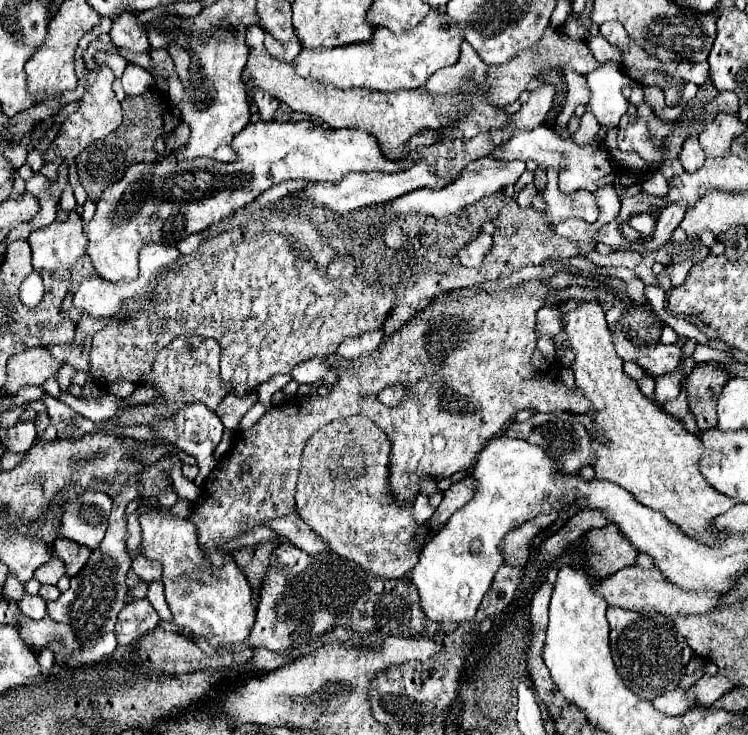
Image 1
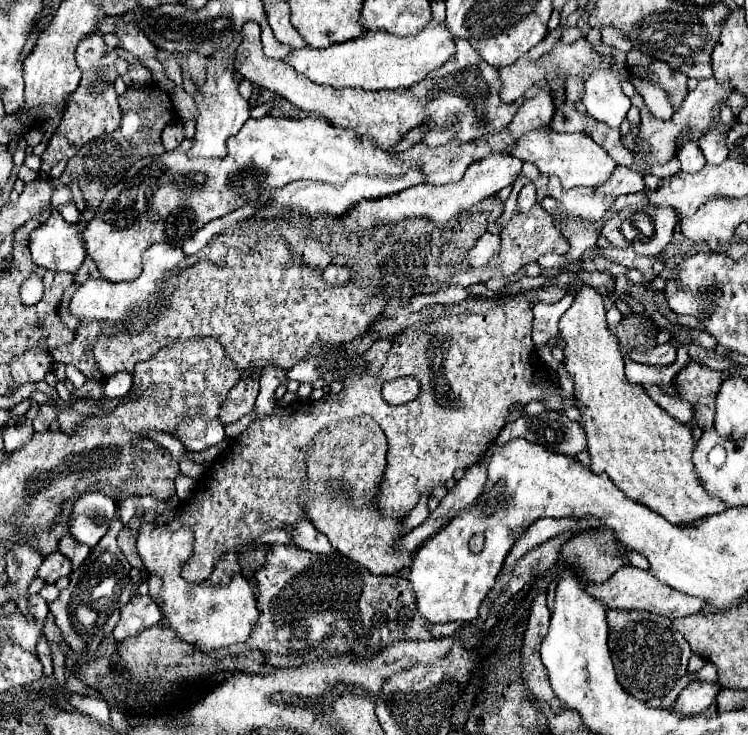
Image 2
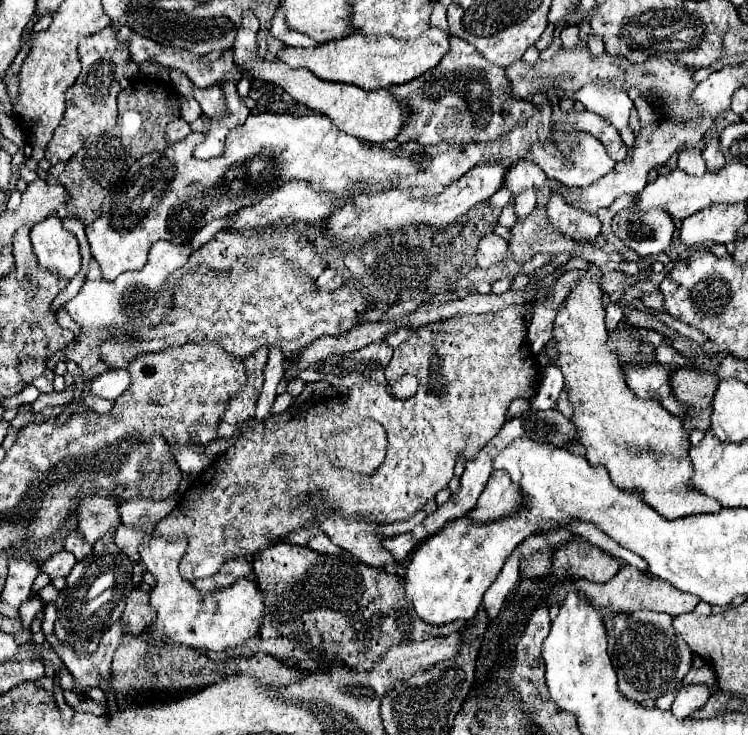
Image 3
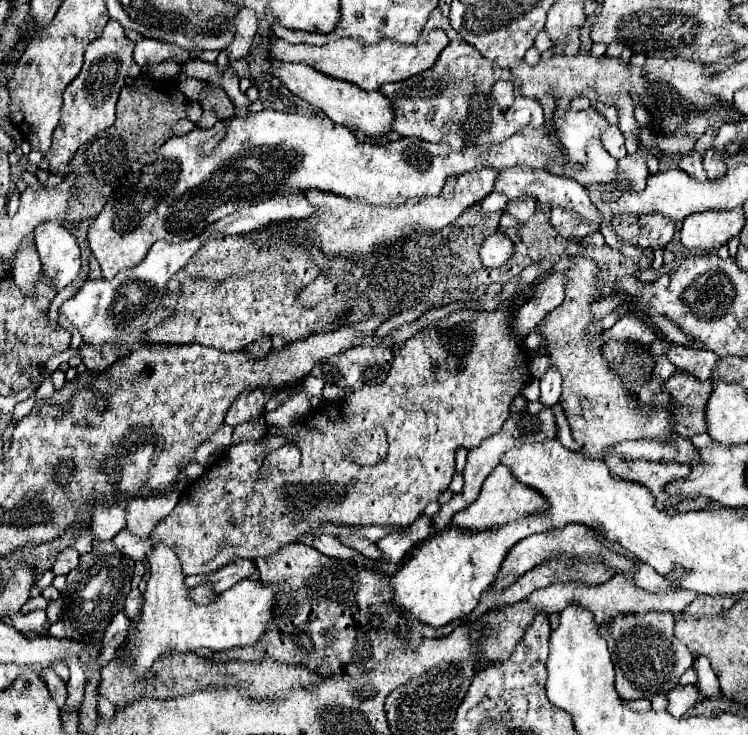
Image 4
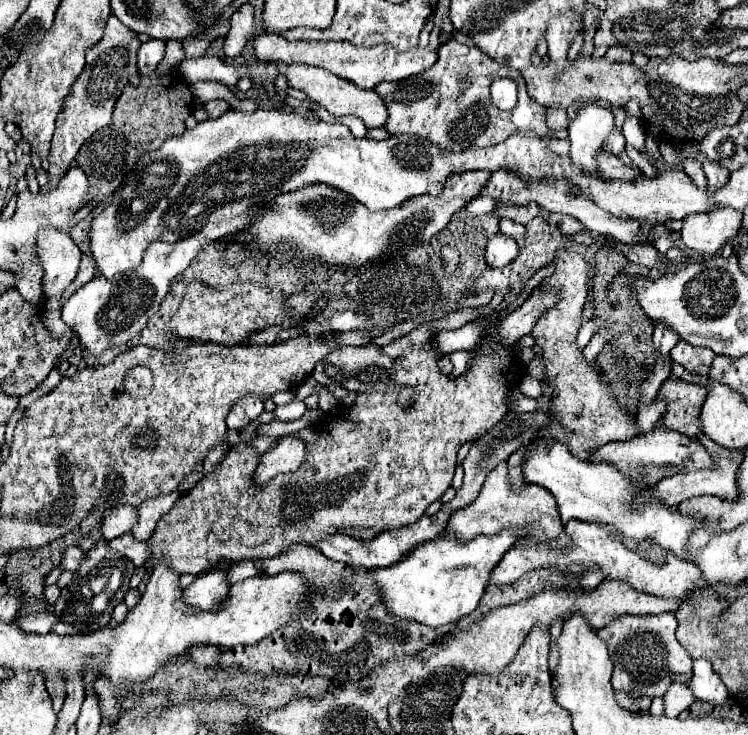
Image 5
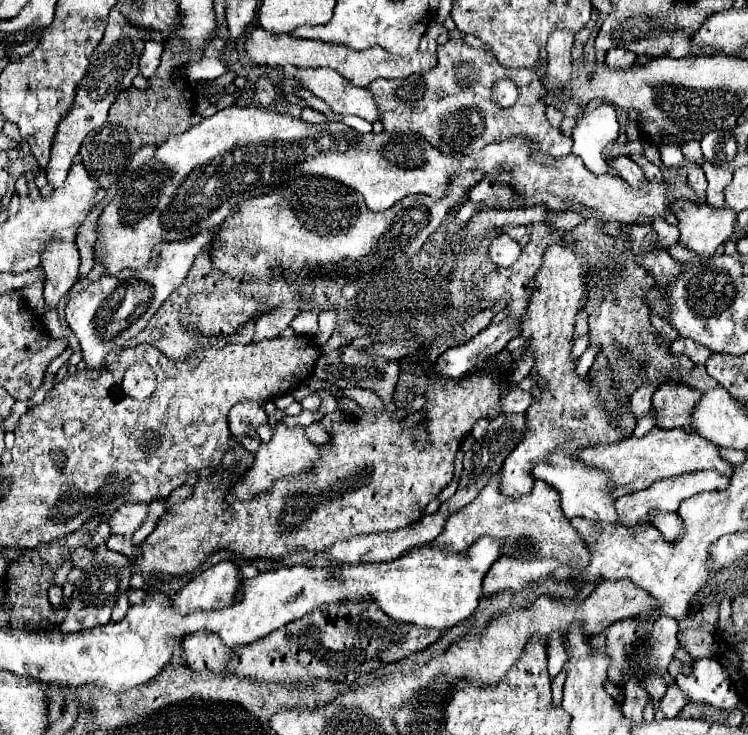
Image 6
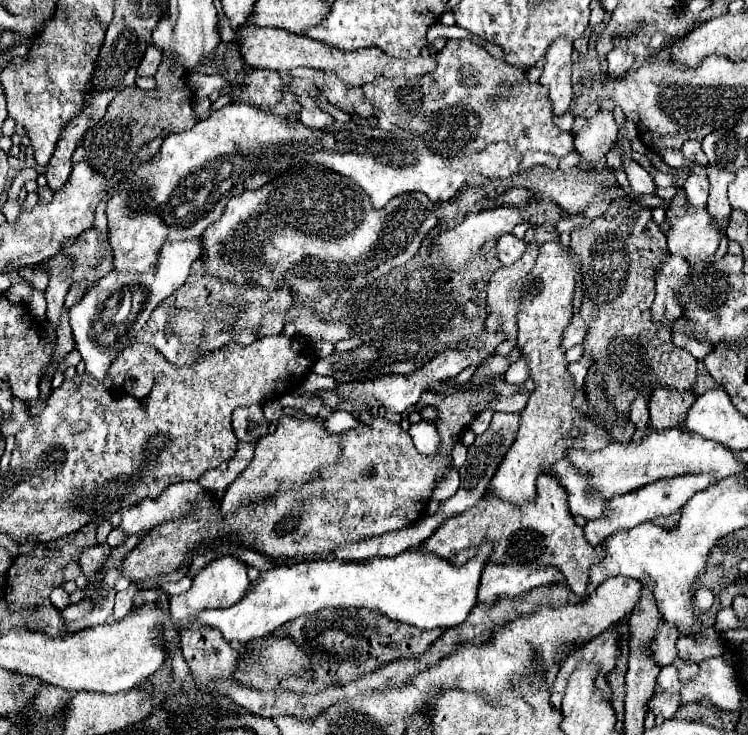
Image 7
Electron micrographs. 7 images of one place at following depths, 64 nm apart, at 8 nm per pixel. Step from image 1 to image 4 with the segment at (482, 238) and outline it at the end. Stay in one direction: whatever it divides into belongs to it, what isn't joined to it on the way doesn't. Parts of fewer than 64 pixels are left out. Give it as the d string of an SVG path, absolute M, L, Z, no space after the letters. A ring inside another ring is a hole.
M496 232L490 238L486 238L486 242L482 244L482 250L480 250L480 258L482 258L484 266L488 266L488 268L504 266L512 254L514 254L514 242L508 236L504 236L502 232Z

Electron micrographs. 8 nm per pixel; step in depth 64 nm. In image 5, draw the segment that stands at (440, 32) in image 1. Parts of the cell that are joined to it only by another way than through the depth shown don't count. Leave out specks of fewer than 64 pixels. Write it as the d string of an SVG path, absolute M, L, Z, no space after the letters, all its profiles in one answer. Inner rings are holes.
M268 32L254 38L254 54L262 62L284 62L284 64L302 62L310 66L320 66L336 76L354 82L364 90L372 90L376 84L384 80L392 82L392 80L404 80L412 74L420 74L422 70L428 68L428 62L430 66L436 62L436 50L430 50L428 54L428 48L414 48L400 54L386 44L378 44L372 48L358 48L350 42L288 42L284 36Z

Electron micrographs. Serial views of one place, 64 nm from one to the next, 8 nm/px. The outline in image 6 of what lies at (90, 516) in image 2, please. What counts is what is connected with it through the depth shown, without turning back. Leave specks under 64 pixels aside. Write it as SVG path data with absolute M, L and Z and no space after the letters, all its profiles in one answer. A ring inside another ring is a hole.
M124 504L112 516L112 534L128 534L132 536L148 516L148 504Z

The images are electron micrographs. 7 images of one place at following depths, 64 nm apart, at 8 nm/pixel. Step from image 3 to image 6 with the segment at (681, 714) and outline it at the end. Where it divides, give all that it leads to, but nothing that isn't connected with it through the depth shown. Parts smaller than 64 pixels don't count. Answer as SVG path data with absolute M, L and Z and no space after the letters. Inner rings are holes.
M674 684L666 690L664 698L660 700L660 710L666 714L666 718L676 718L676 714L688 704L688 698L682 694L682 690Z

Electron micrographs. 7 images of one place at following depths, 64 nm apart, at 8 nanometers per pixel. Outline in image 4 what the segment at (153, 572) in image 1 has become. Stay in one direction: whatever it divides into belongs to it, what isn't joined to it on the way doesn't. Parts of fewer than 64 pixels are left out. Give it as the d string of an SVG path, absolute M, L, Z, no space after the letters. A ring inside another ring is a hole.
M128 530L120 532L118 536L114 536L112 544L114 544L122 554L130 556L132 560L140 560L140 562L144 562L146 552L152 548L152 540L150 540L150 538L138 538L138 536L134 536L132 532L128 532Z

